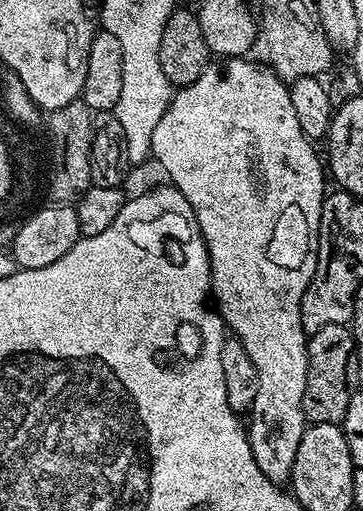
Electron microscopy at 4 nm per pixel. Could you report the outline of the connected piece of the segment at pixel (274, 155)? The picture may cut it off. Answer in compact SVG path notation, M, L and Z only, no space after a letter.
M222 58L210 63L204 70L204 74L196 78L196 82L192 82L186 88L177 89L171 95L170 105L164 118L160 118L160 122L156 122L156 130L152 130L150 150L153 159L155 161L158 159L159 166L166 171L166 176L170 179L167 181L177 188L180 194L184 194L184 198L188 198L188 206L192 206L196 214L196 222L202 231L210 259L210 290L213 307L221 316L223 325L242 343L244 350L248 350L252 362L256 362L260 386L252 405L252 411L249 413L249 416L251 415L250 424L248 420L252 458L256 458L256 466L260 474L264 474L264 478L282 486L289 481L292 474L292 462L296 462L296 450L300 446L300 438L308 427L308 421L302 409L304 386L308 378L308 350L306 349L308 333L300 322L300 306L314 277L318 261L318 231L322 217L322 204L328 195L328 187L326 188L328 176L324 171L323 157L320 152L320 157L318 157L318 152L314 149L317 147L306 137L304 130L300 130L300 122L296 118L296 109L292 106L287 81L281 80L273 68L265 63L262 64L253 64L250 58Z

